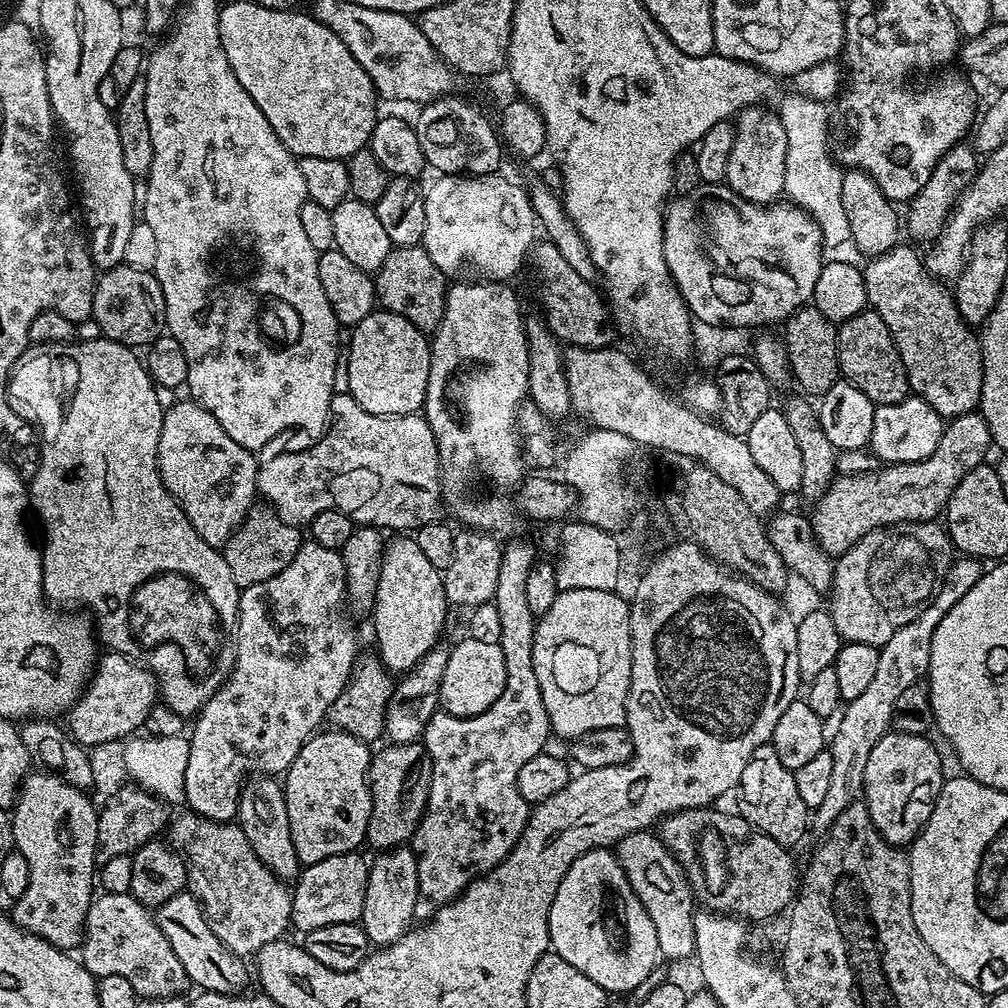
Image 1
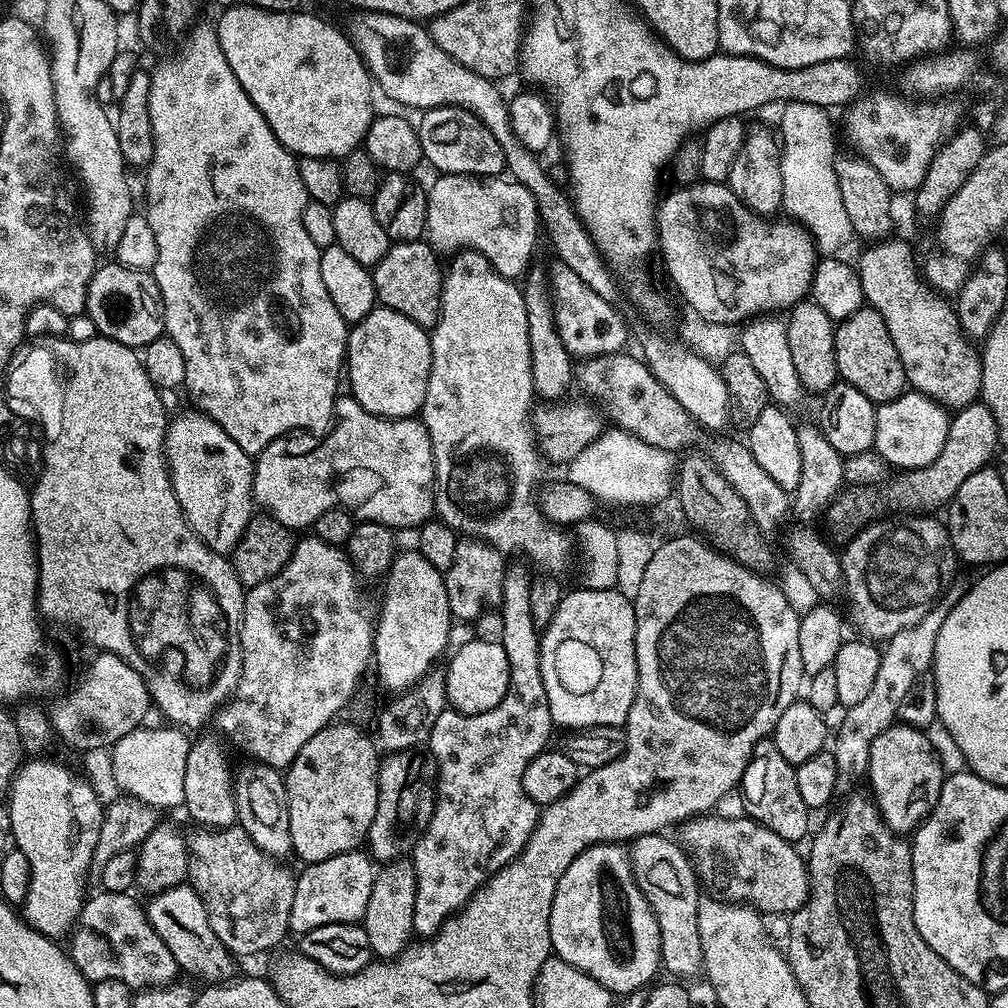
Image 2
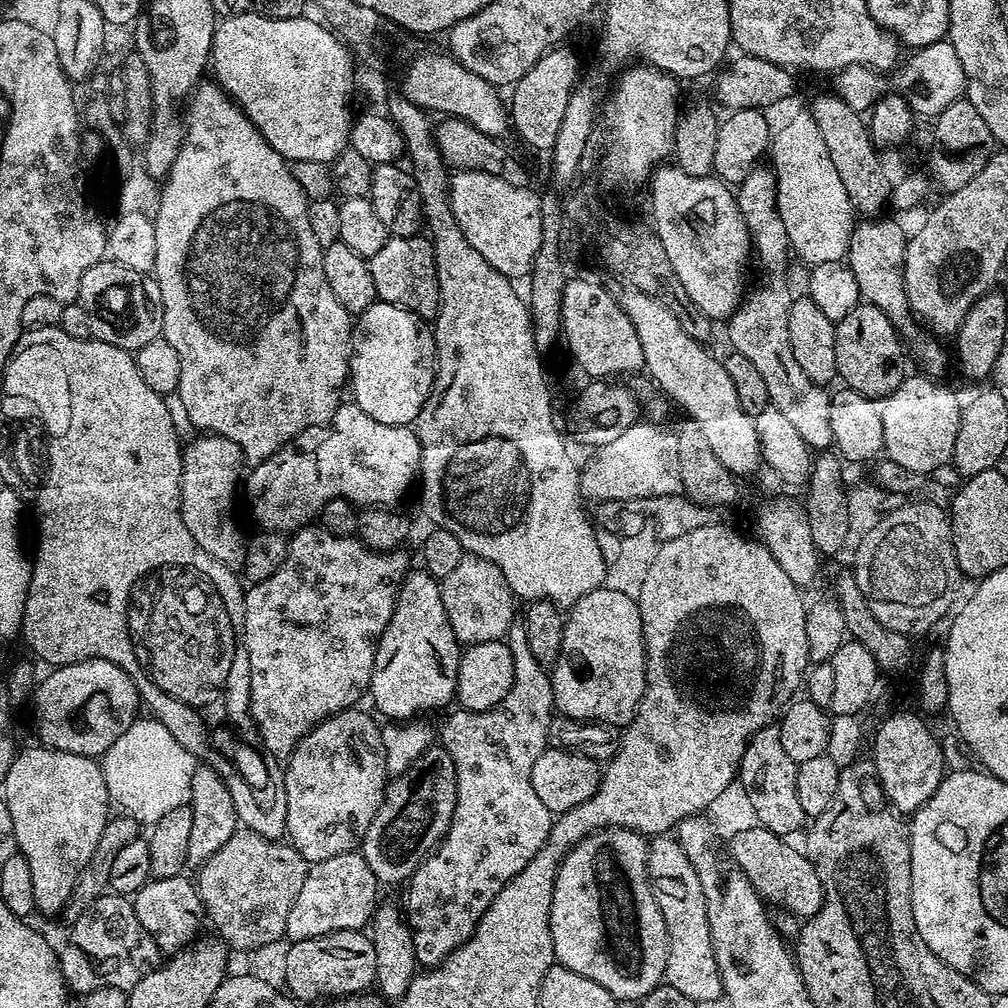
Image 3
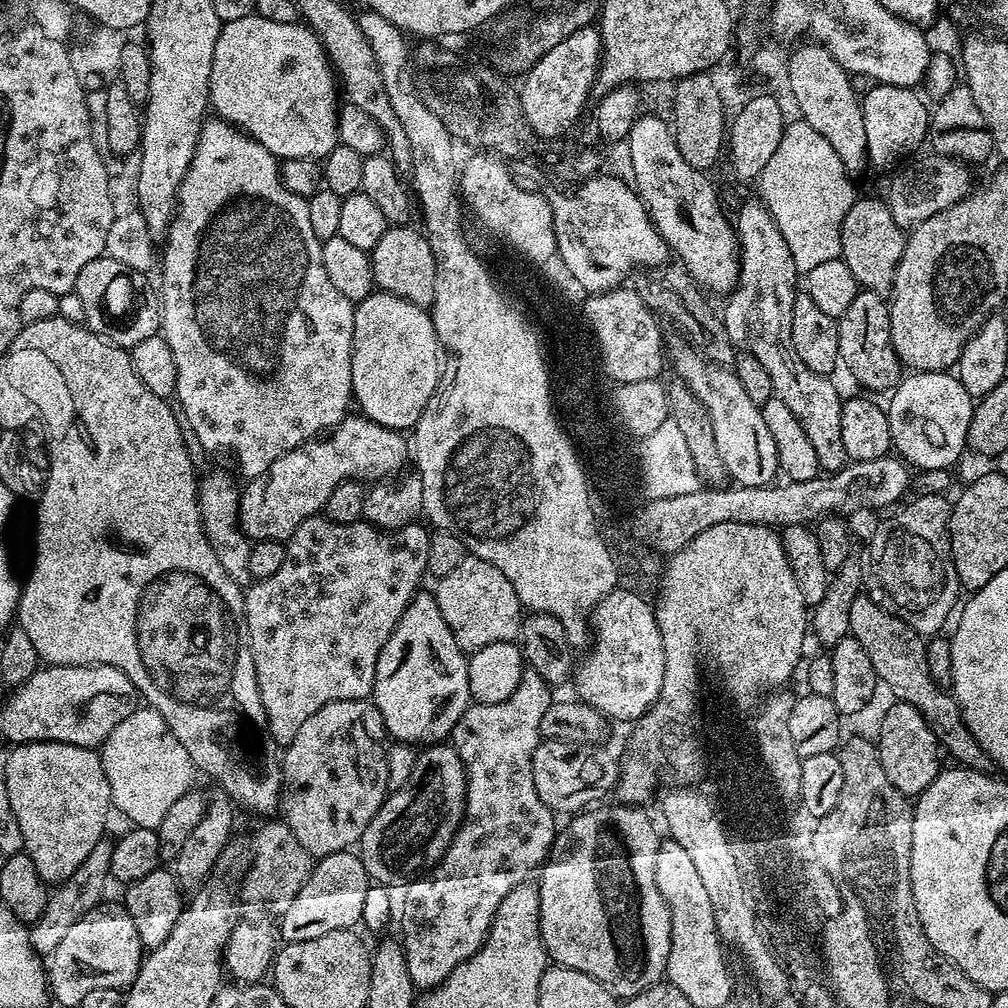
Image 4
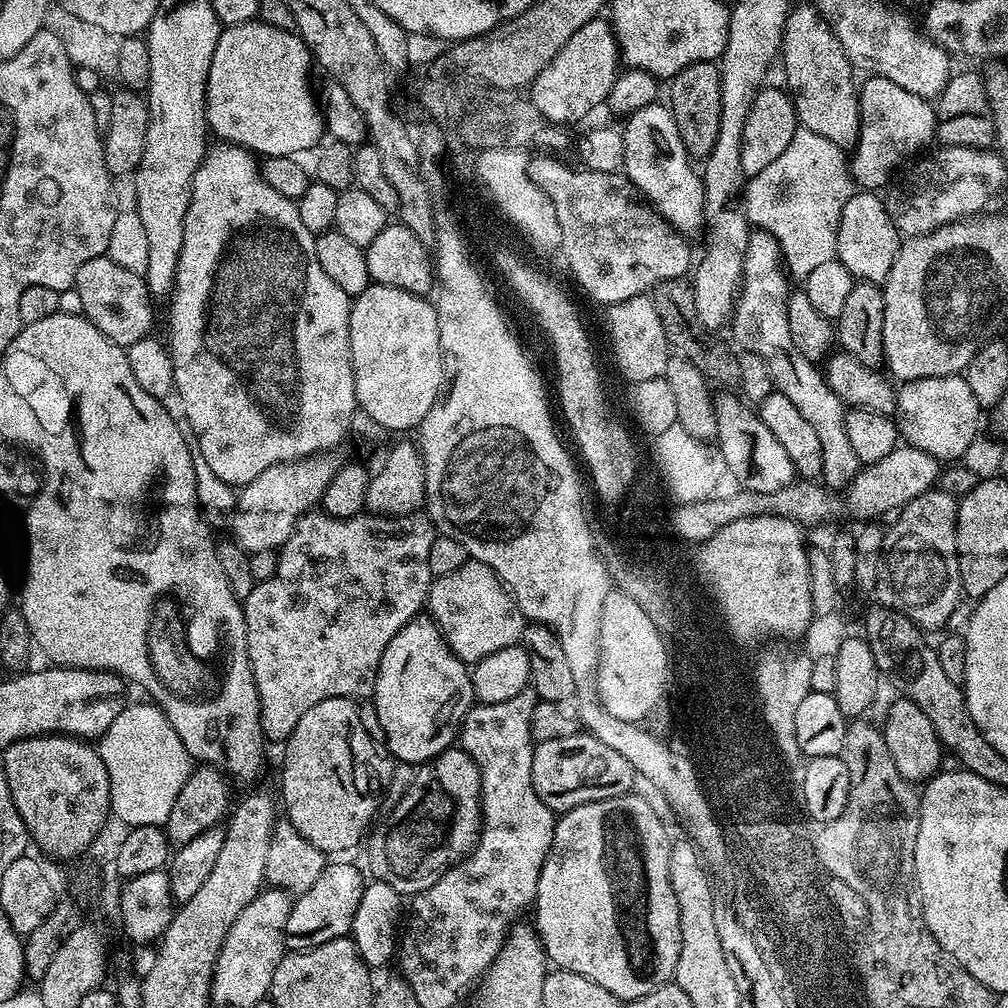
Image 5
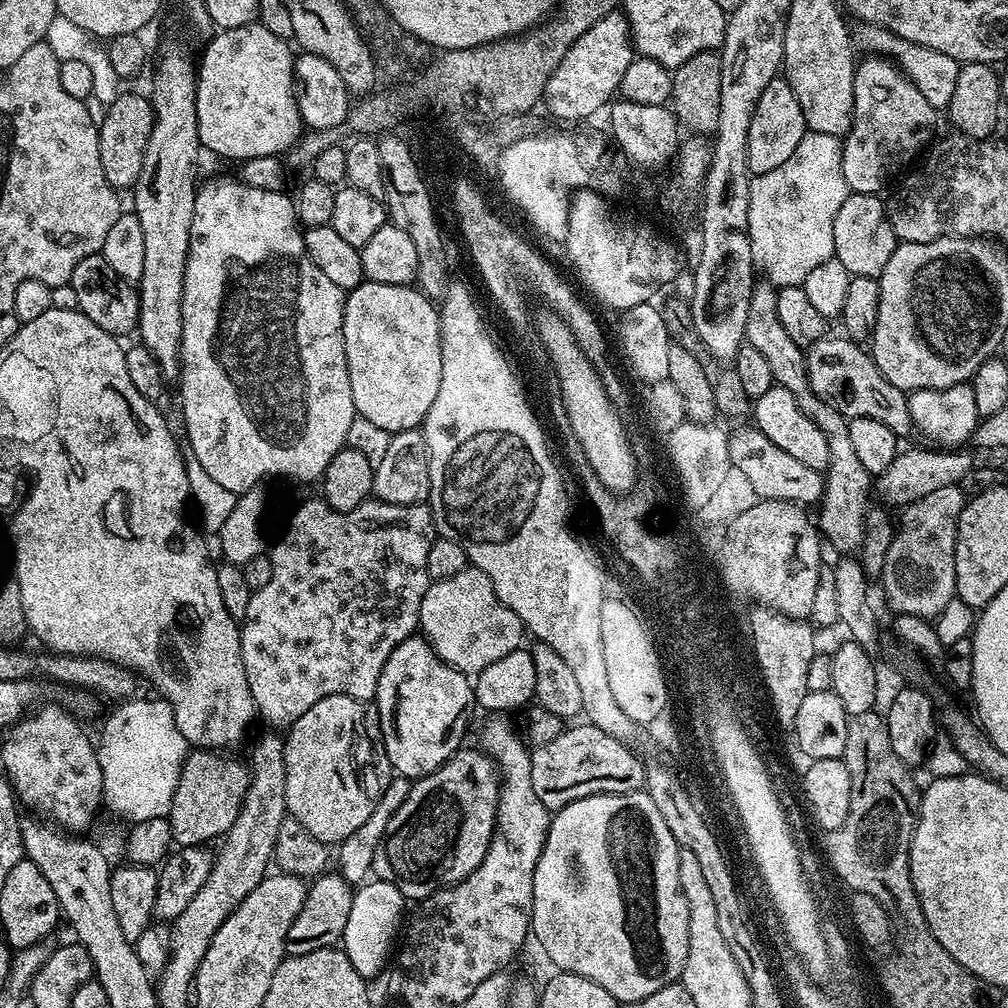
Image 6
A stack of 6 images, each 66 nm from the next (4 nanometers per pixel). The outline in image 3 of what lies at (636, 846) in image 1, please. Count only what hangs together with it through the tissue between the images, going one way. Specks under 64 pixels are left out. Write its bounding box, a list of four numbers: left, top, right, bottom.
[648,835,724,1005]

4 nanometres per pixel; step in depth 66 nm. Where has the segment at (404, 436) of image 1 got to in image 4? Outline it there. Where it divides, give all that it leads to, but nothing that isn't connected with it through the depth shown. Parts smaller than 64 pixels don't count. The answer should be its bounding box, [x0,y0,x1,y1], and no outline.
[239,414,410,541]

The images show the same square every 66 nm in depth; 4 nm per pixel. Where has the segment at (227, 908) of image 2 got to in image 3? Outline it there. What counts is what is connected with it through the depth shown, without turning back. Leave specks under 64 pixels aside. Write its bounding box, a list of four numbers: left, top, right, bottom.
[199,826,309,949]

